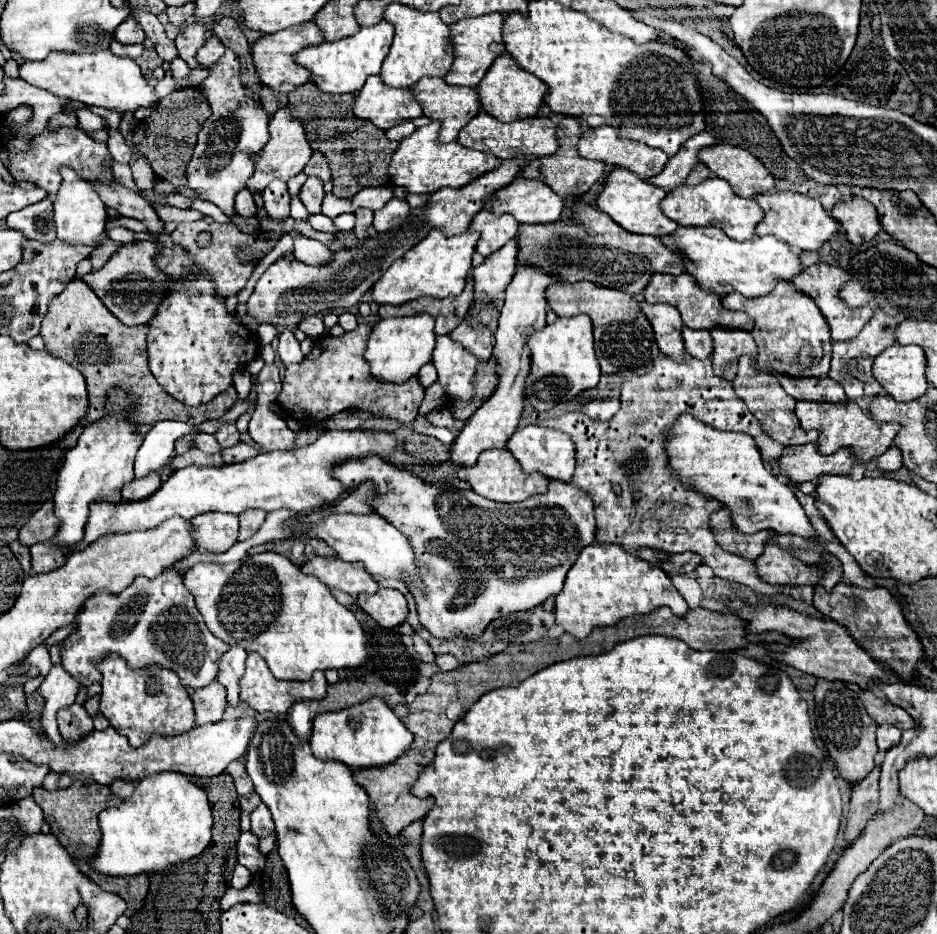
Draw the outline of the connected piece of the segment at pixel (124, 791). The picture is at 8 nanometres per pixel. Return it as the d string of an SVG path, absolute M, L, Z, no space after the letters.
M116 780L116 782L110 786L110 790L112 790L120 800L126 800L126 798L134 792L134 788L136 788L136 782L124 782L124 780Z

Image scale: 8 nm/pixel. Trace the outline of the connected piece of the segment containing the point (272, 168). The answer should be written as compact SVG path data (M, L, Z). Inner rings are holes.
M280 108L276 112L276 116L272 118L270 122L270 140L268 144L258 152L258 158L254 158L254 174L252 178L246 182L246 190L250 190L252 194L262 194L264 188L270 184L270 180L284 180L288 182L292 176L300 174L306 166L306 162L310 160L312 156L312 150L310 150L310 144L306 140L306 132L304 132L304 124L300 120L292 120L290 118L290 110L288 108Z

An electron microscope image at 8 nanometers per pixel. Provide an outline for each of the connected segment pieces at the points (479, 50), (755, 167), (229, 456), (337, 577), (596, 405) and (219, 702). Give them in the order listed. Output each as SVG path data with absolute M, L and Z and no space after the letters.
M494 12L478 18L466 18L450 26L450 42L454 48L454 62L444 76L450 86L470 86L476 88L478 82L484 78L488 68L492 66L494 58L504 54L504 42L502 42L502 22L504 16Z
M712 144L710 148L702 148L698 158L718 178L726 180L732 190L742 198L754 198L774 188L774 176L762 166L758 158L742 148Z
M238 442L236 446L228 448L226 452L222 452L222 458L224 458L224 464L236 464L236 462L246 462L250 458L258 456L258 450L244 444L244 442Z
M314 556L300 570L304 574L316 576L326 586L340 588L342 592L352 594L352 596L358 596L362 592L366 592L366 594L378 592L378 584L362 568L362 564L350 564L350 562L344 562L342 558Z
M604 398L604 400L590 400L584 404L584 414L592 420L610 420L620 410L618 398Z
M212 682L206 688L198 688L190 692L196 710L196 726L214 724L222 720L226 710L226 688L218 682Z

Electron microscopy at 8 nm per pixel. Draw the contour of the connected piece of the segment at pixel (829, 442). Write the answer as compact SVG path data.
M796 402L796 416L800 420L800 426L804 430L818 430L820 426L820 438L816 442L818 450L822 454L834 454L840 448L850 448L852 454L862 460L870 462L874 458L866 456L880 456L884 454L890 446L894 436L898 434L900 424L886 424L886 422L876 422L872 420L866 412L858 408L856 402L846 402L846 404L828 404L828 402Z

